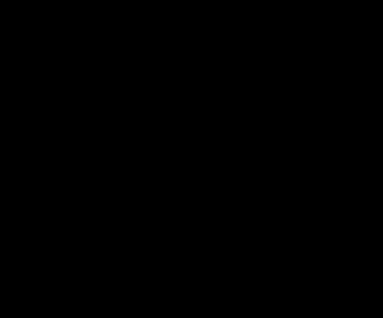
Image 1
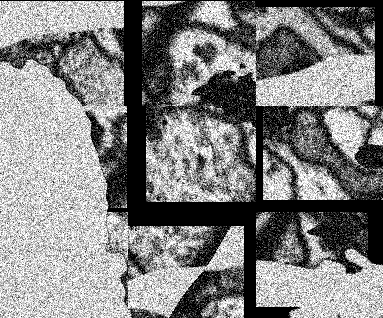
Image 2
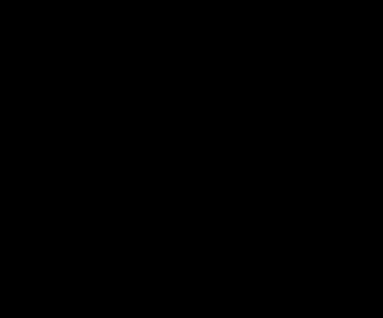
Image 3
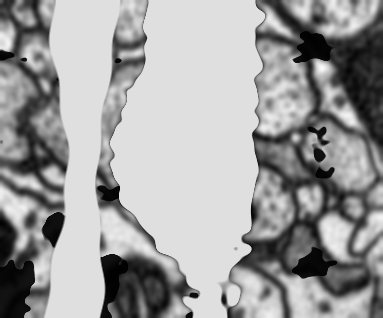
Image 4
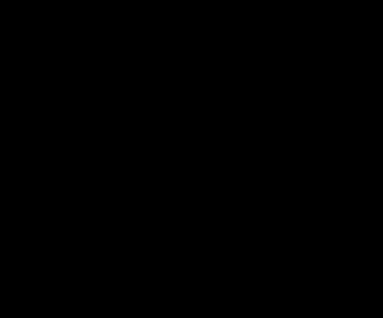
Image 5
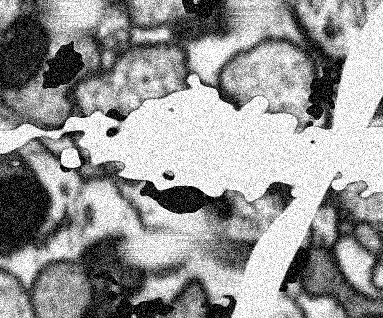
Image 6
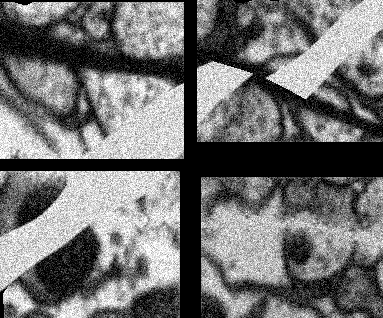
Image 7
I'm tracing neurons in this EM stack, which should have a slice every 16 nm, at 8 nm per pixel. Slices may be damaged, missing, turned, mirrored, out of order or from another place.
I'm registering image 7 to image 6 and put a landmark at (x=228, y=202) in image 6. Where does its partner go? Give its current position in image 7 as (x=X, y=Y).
(x=308, y=246)

